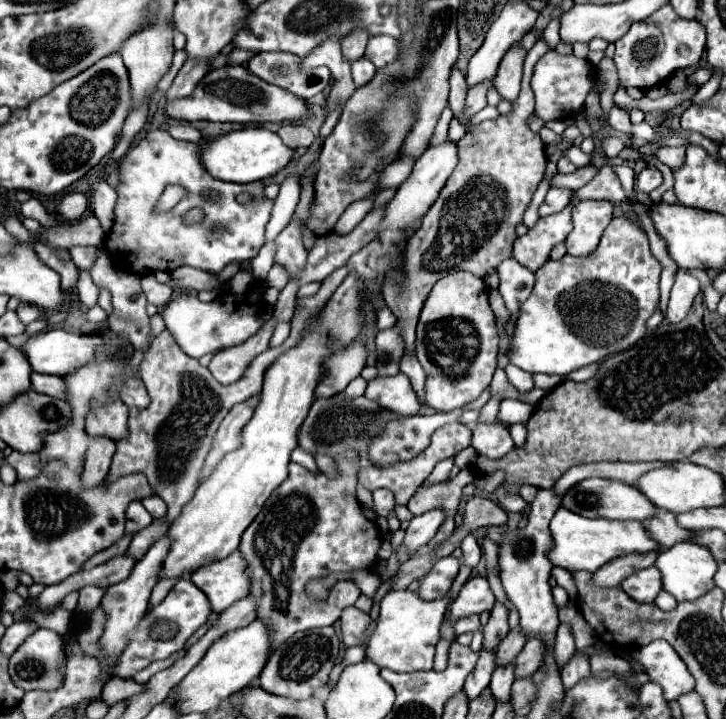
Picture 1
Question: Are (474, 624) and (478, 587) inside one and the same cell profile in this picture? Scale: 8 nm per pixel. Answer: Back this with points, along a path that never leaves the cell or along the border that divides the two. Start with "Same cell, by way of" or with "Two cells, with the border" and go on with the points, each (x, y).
Two cells, with the border (457, 636), (454, 631), (454, 623), (458, 619), (463, 619), (464, 617), (469, 617), (473, 614), (479, 614)

